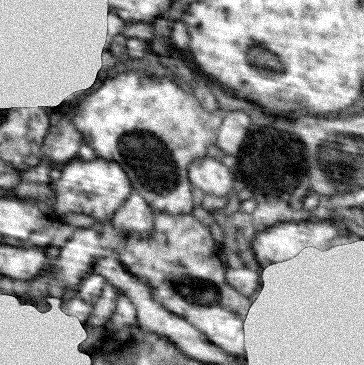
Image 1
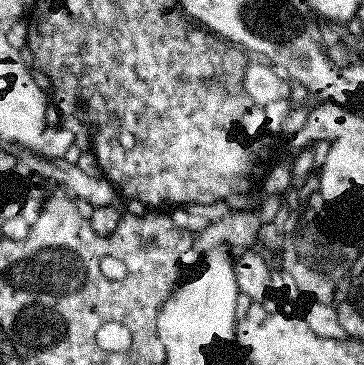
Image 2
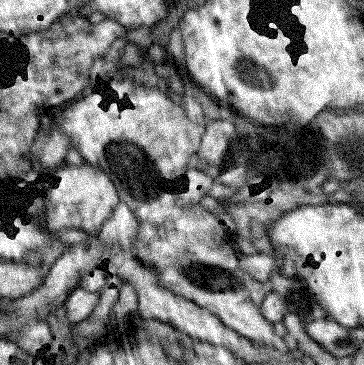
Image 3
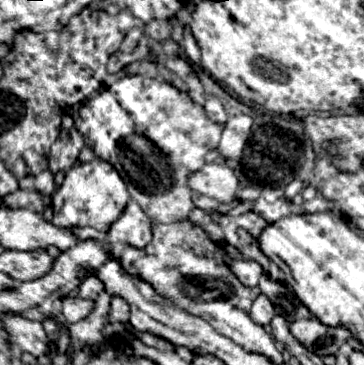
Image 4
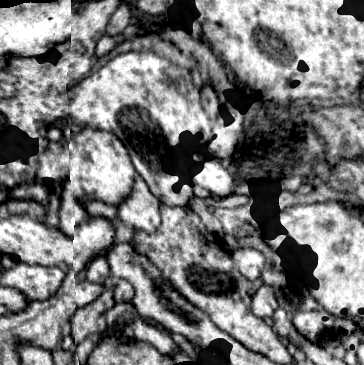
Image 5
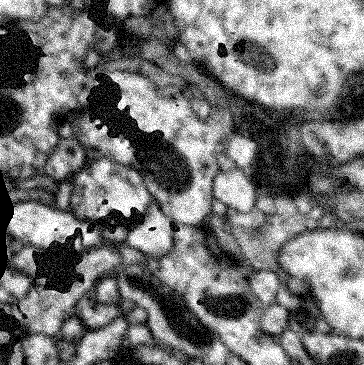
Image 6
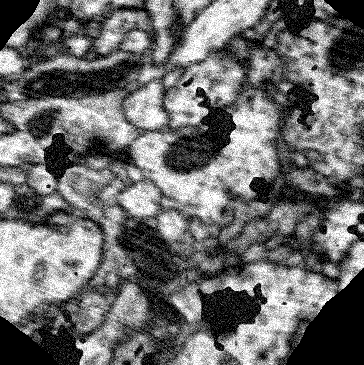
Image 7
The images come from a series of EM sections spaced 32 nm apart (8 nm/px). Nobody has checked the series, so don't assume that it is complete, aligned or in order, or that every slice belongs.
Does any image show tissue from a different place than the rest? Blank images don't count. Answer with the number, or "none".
2

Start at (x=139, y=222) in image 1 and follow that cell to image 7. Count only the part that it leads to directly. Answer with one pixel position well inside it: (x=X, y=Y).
(x=142, y=107)

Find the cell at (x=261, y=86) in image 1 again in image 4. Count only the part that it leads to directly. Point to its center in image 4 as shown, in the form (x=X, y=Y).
(x=307, y=58)

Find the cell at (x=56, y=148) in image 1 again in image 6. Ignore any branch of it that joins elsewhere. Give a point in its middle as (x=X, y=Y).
(x=68, y=159)

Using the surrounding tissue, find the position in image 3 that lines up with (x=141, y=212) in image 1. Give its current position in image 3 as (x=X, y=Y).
(x=126, y=220)

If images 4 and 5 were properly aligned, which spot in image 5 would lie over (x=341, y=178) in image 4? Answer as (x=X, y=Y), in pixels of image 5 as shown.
(x=348, y=169)

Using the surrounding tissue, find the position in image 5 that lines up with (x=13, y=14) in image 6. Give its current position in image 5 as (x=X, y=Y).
(x=20, y=54)

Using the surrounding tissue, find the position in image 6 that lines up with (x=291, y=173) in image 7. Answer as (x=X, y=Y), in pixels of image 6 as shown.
(x=106, y=60)

